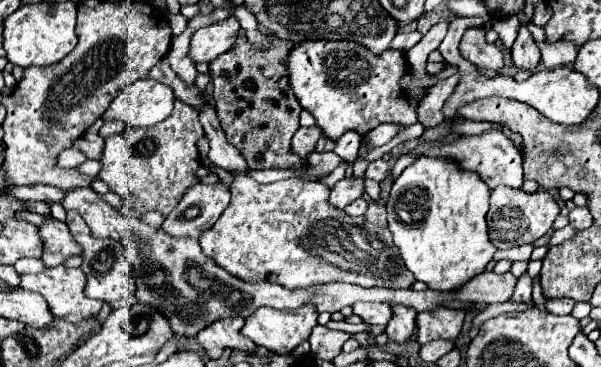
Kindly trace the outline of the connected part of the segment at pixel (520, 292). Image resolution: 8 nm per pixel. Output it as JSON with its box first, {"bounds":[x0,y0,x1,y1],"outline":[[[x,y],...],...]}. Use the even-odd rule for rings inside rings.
{"bounds":[512,273,532,301],"outline":[[[524,273],[520,279],[518,279],[518,285],[514,289],[514,297],[512,301],[530,301],[532,299],[532,279]]]}

